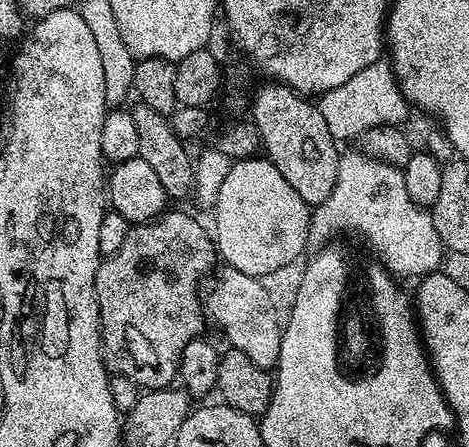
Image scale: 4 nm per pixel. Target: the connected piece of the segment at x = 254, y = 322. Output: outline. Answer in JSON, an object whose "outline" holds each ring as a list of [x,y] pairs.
{"outline":[[[228,264],[218,267],[214,276],[210,286],[203,290],[203,309],[208,319],[219,326],[230,341],[232,349],[243,352],[260,367],[274,369],[282,348],[282,334],[277,334],[275,314],[269,296],[257,280],[253,282],[253,277]]]}

